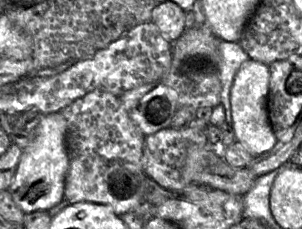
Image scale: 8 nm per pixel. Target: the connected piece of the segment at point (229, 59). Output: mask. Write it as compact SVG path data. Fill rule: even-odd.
M217 40L216 67L221 80L221 103L225 110L225 122L232 125L230 94L235 75L249 55L241 48L238 42Z

